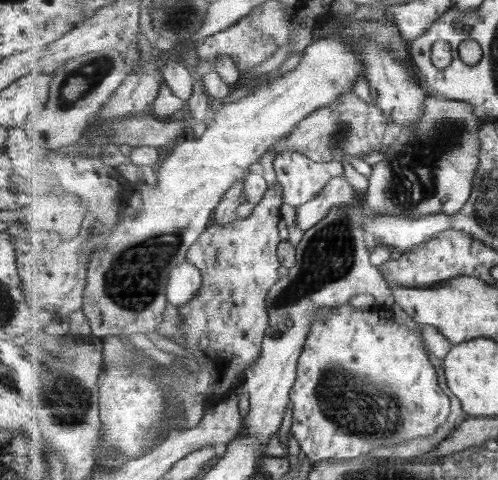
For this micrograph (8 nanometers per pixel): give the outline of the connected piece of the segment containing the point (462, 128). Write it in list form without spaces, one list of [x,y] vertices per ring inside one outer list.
[[[440,96],[428,97],[424,115],[412,124],[413,128],[403,128],[399,140],[387,152],[387,160],[373,165],[368,178],[368,188],[361,200],[372,216],[403,216],[421,218],[433,214],[455,215],[464,209],[471,198],[473,184],[481,162],[482,118],[473,114],[473,105],[460,100],[449,100]]]

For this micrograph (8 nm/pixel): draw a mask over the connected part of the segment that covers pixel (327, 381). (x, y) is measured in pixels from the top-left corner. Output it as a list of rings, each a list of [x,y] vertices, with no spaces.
[[[345,304],[337,308],[320,308],[316,312],[316,320],[313,320],[311,332],[307,337],[307,342],[304,346],[304,352],[301,353],[298,364],[298,377],[294,387],[292,388],[292,428],[291,433],[299,442],[302,452],[314,463],[321,460],[349,460],[363,455],[369,454],[372,450],[379,449],[382,446],[395,446],[407,442],[408,440],[433,436],[440,430],[441,426],[449,421],[449,415],[452,411],[451,398],[445,394],[445,390],[441,388],[437,369],[433,366],[431,358],[429,358],[429,349],[423,346],[424,339],[403,324],[394,322],[392,312],[387,307],[379,308],[379,310],[367,311],[359,310],[355,306]]]

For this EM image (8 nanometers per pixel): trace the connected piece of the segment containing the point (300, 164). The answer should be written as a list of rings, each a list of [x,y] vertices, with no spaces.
[[[301,153],[276,156],[273,165],[277,183],[284,188],[284,203],[295,209],[317,198],[333,178],[343,177],[341,162],[315,162]]]

